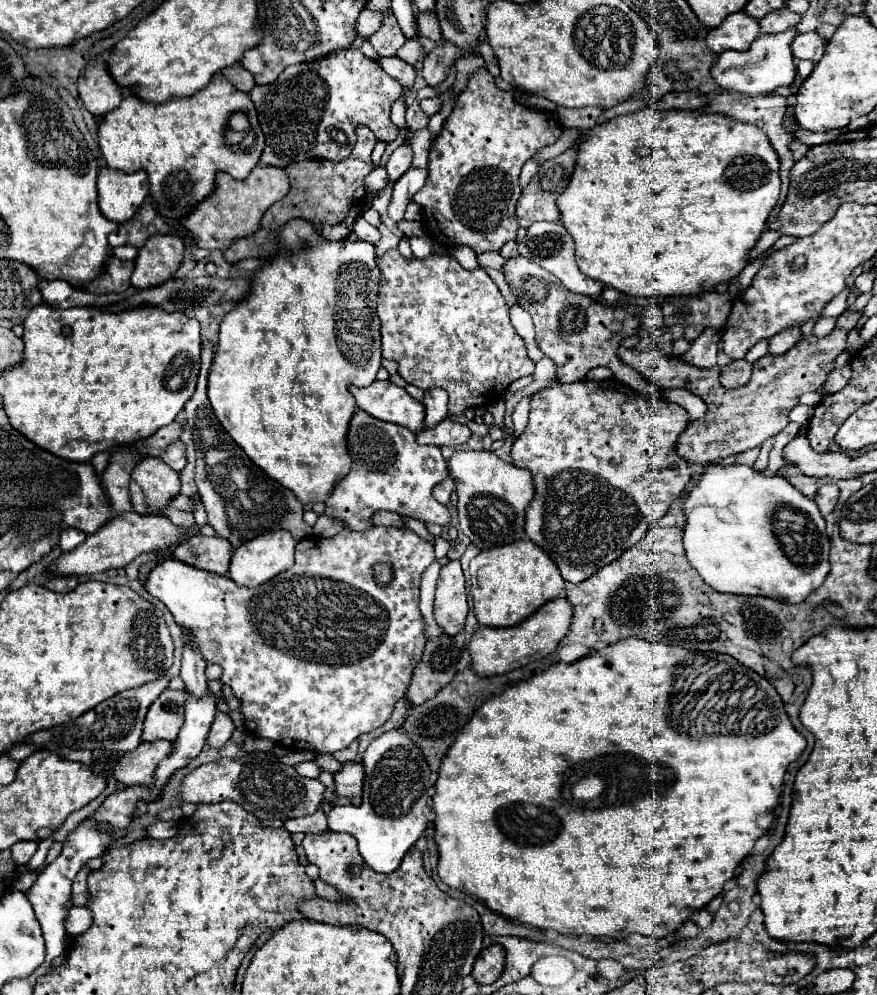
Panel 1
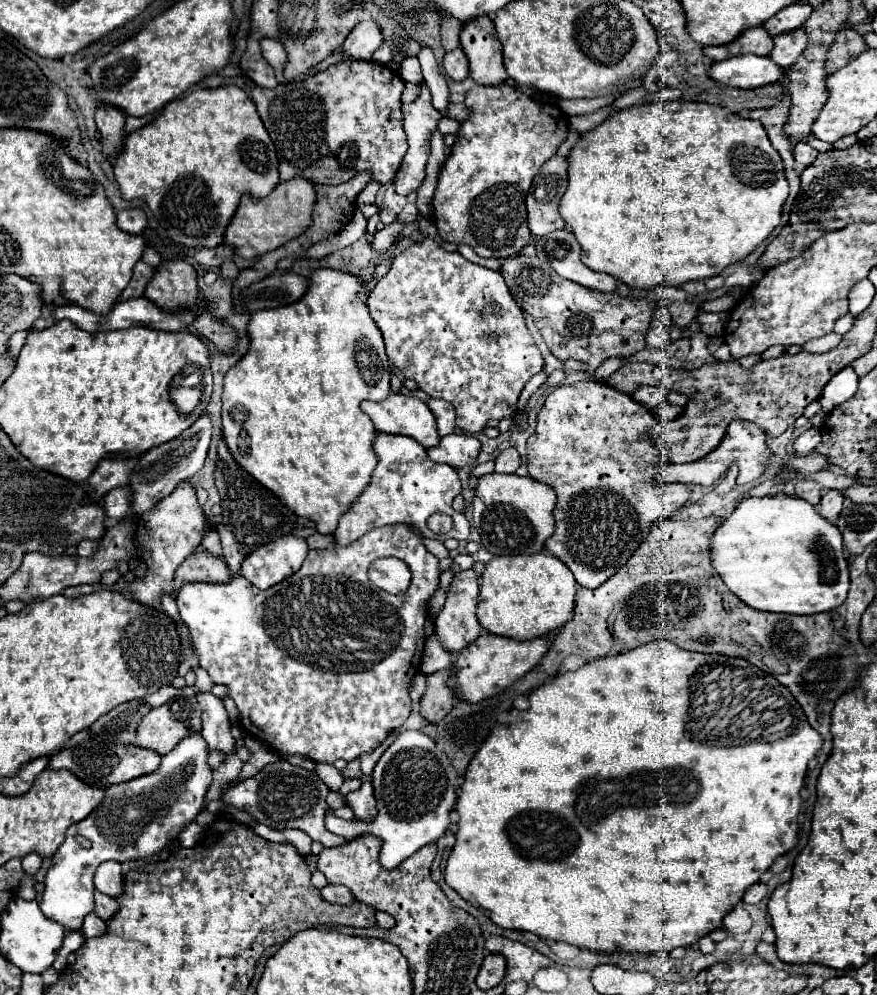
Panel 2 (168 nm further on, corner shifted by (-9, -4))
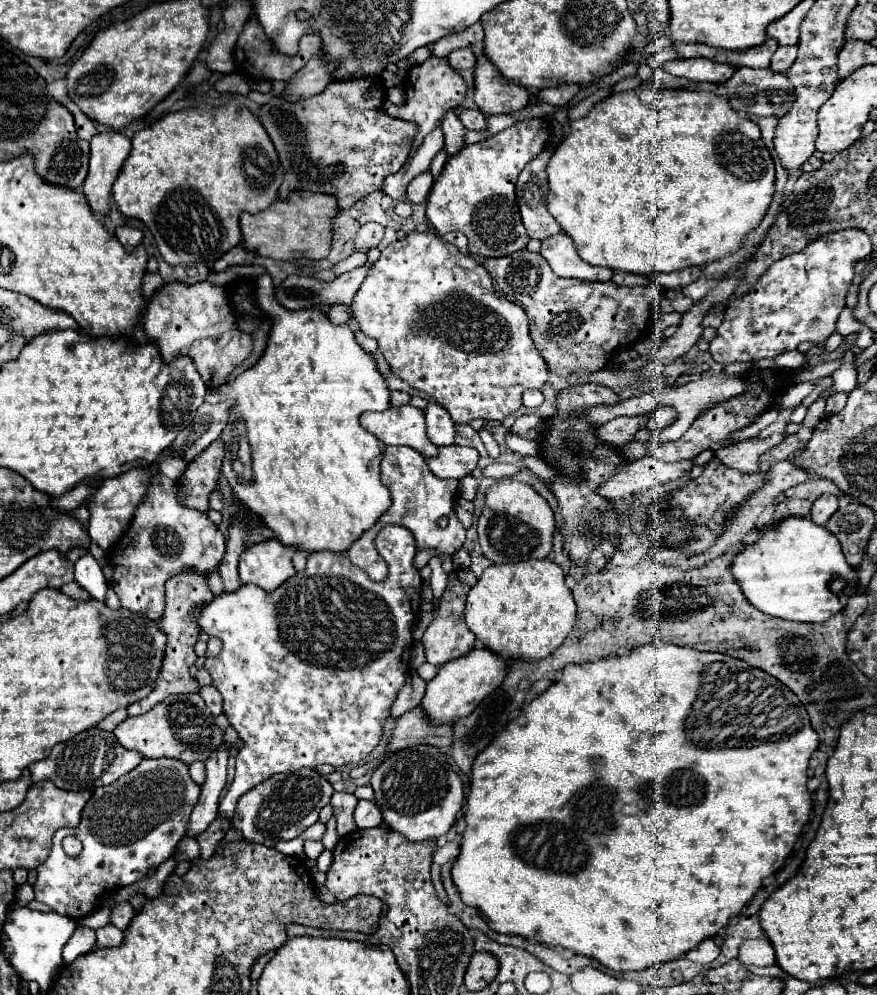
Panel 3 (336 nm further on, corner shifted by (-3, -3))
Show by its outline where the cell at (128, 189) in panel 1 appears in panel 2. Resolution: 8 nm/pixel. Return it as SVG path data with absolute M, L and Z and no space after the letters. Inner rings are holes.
M129 209L129 211L117 211L117 225L129 235L141 235L147 227L145 213L141 209Z

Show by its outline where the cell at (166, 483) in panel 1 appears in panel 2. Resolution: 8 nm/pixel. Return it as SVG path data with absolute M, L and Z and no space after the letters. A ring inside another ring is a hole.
M181 481L169 497L159 501L137 521L137 531L135 531L137 555L147 565L147 573L143 577L135 577L135 581L129 585L131 599L161 609L161 595L173 591L175 569L185 561L185 557L195 553L205 533L207 533L205 509L197 503L195 489L187 481Z

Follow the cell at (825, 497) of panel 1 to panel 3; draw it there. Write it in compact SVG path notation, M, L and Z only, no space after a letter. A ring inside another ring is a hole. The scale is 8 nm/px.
M823 494L811 506L811 520L815 520L815 524L825 524L837 508L837 498L831 494Z

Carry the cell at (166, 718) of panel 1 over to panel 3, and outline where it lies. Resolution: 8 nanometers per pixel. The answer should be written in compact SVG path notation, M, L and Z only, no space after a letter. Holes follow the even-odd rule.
M179 694L179 696L169 696L149 712L141 716L129 716L125 718L113 734L117 736L119 744L127 750L137 750L143 754L143 758L177 758L183 760L185 764L191 764L195 760L207 760L209 752L215 750L223 742L223 732L217 728L215 718L207 710L205 702L201 700L199 694ZM205 714L205 718L203 718ZM203 722L205 722L205 732L203 732ZM205 736L205 740L203 740Z

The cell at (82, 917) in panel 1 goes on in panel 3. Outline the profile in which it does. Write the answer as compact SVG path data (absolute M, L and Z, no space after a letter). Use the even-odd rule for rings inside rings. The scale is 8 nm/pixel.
M105 924L103 928L95 930L97 936L97 946L117 946L119 942L123 942L123 932L119 928L115 928L113 924Z

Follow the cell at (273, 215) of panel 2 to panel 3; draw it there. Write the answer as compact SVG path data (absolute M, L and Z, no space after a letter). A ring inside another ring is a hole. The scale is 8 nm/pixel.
M291 192L287 200L275 200L267 210L259 214L241 214L241 246L245 250L257 252L259 256L269 256L275 260L295 260L295 258L311 258L319 260L329 254L331 246L331 222L337 214L337 200L329 194L315 192Z

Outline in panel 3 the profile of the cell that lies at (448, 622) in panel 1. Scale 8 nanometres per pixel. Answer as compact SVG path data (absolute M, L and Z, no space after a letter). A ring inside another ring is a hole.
M455 570L453 574L449 574L449 580L447 580L447 588L441 596L441 602L439 602L439 610L437 610L437 616L435 620L429 624L429 628L425 630L423 634L423 646L425 646L425 656L427 656L427 662L435 664L435 666L441 666L465 652L469 652L473 646L475 646L475 634L469 630L469 626L465 624L465 618L463 618L463 610L465 610L465 598L467 598L467 592L471 590L471 586L475 586L477 578L471 570Z

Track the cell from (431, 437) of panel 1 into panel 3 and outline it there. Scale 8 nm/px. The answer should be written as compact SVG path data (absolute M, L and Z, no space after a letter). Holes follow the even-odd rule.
M441 446L439 456L427 458L427 466L439 478L463 478L467 476L479 460L479 452L471 446Z

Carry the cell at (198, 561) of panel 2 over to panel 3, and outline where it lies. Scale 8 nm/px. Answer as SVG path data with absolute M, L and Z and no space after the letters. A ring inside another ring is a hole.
M185 570L185 572L179 572L175 576L171 576L167 580L167 606L165 606L165 614L163 618L159 620L161 628L167 632L167 652L165 652L165 660L163 660L163 668L159 672L159 682L157 686L153 688L153 692L139 700L139 702L133 702L127 712L129 716L135 716L135 714L145 714L147 710L151 710L155 704L163 702L169 694L185 694L185 692L197 692L199 690L199 684L195 682L195 678L189 676L189 666L197 660L197 654L193 652L193 644L197 642L197 636L199 636L199 626L195 624L195 620L191 620L191 608L195 608L195 604L205 604L207 600L211 600L213 592L209 590L207 586L207 578L199 572L193 572L193 570Z

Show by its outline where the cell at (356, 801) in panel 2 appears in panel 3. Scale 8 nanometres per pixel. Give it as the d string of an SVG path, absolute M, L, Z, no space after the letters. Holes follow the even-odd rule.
M359 800L355 806L355 822L359 828L379 826L383 822L379 806L375 802L369 802L369 800Z

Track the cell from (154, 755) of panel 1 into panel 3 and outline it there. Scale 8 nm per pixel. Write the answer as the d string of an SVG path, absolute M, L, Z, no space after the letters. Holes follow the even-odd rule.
M91 728L91 730L85 730L77 736L73 736L67 742L53 746L51 754L47 758L31 764L29 770L31 770L33 782L49 778L59 788L79 792L79 790L91 790L91 786L99 788L99 786L107 786L107 784L115 782L123 774L137 768L141 760L143 760L143 756L139 756L139 752L125 750L121 744L117 744L113 732Z

